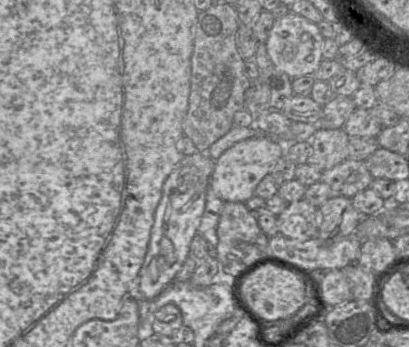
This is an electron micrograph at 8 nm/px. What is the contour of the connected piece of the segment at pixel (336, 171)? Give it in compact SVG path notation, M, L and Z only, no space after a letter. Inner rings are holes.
M347 158L322 172L321 182L331 190L331 197L351 199L357 193L370 188L373 177L364 160Z

